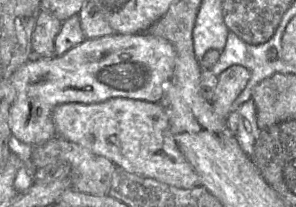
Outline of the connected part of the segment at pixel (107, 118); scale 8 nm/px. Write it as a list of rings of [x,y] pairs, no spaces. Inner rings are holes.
[[[114,97],[99,103],[63,103],[53,108],[51,118],[57,137],[104,156],[127,172],[177,188],[200,185],[196,172],[178,148],[168,116],[158,102]]]

